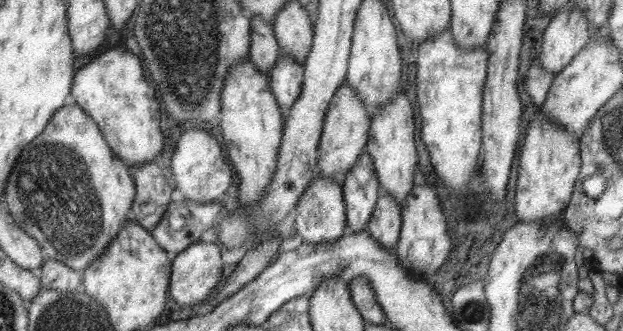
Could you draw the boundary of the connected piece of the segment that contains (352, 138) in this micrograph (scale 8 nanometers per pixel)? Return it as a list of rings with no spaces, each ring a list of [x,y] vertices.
[[[344,82],[339,86],[331,101],[324,117],[317,165],[320,175],[334,177],[342,184],[345,174],[360,158],[360,155],[367,150],[366,145],[370,141],[372,116],[366,110],[366,104],[362,102],[362,97],[359,97],[358,91],[352,88],[349,82]]]

